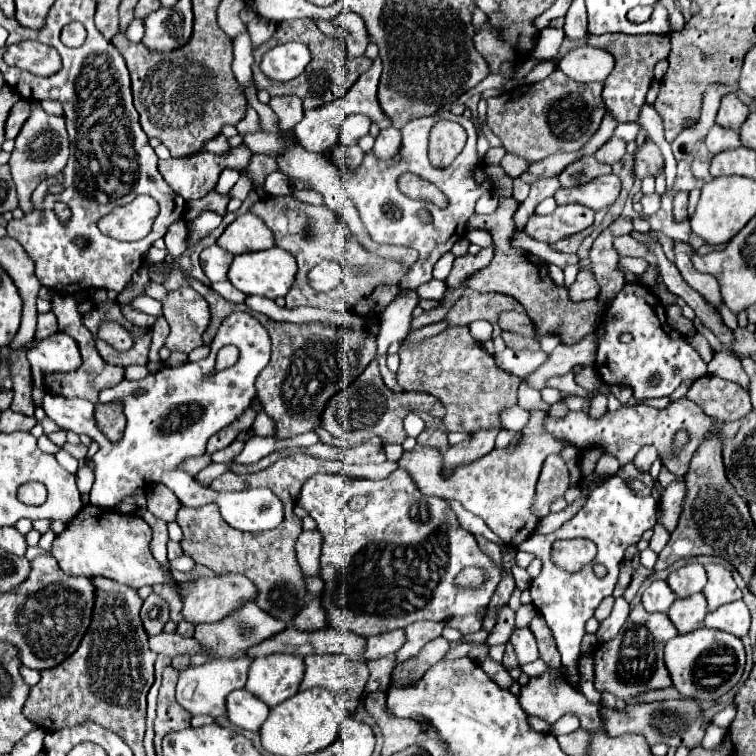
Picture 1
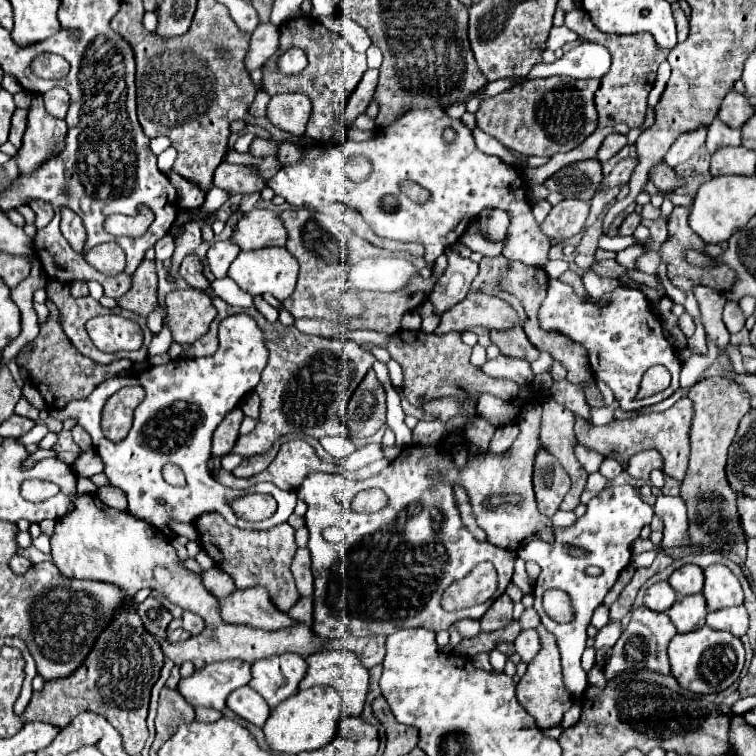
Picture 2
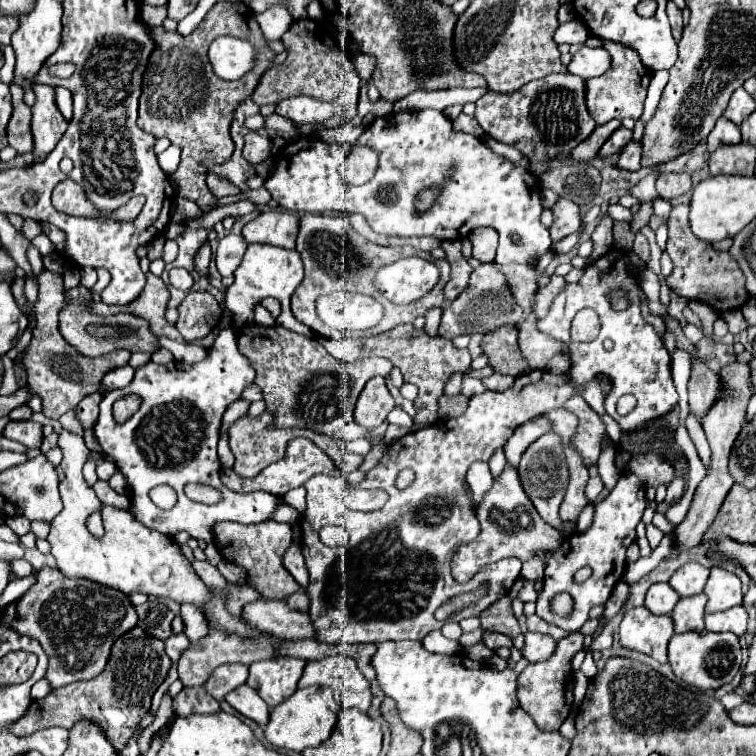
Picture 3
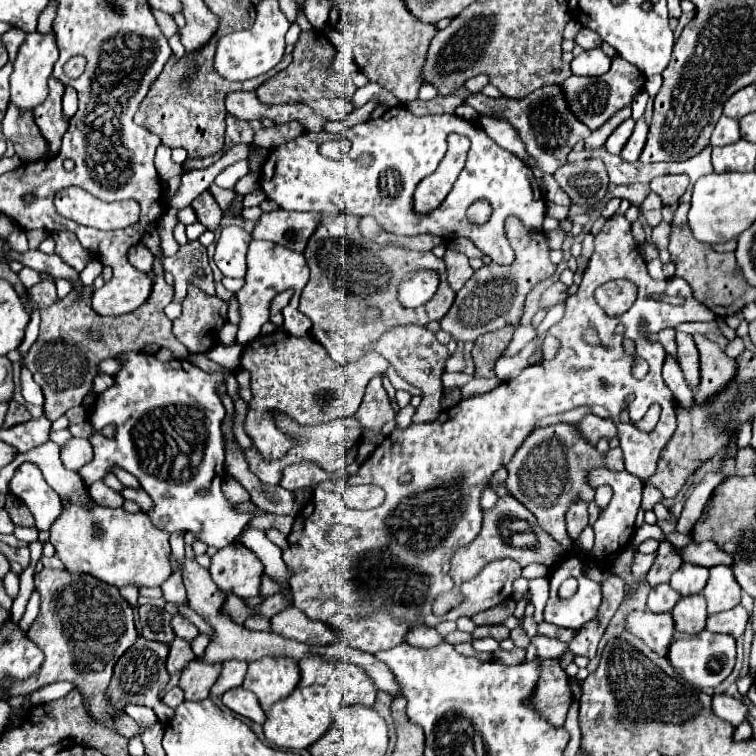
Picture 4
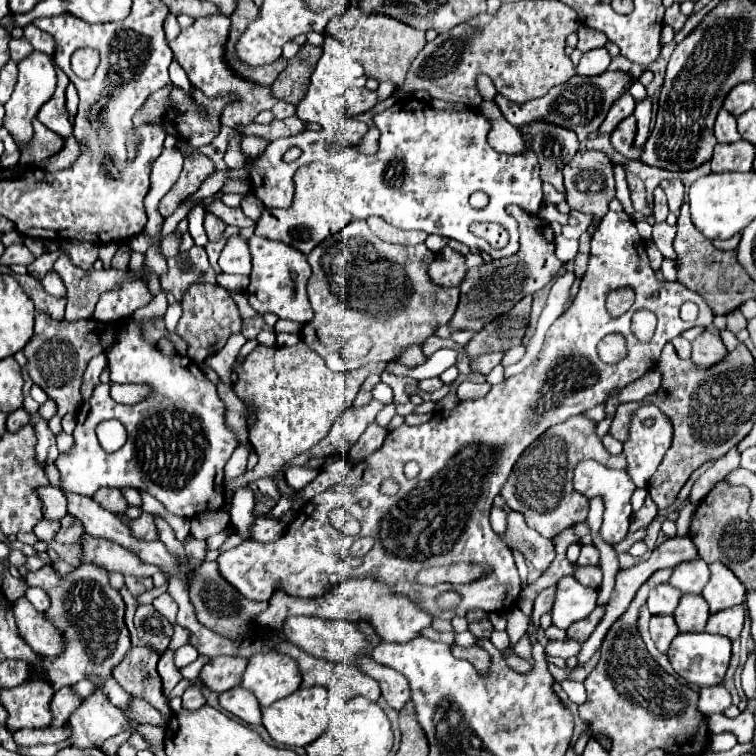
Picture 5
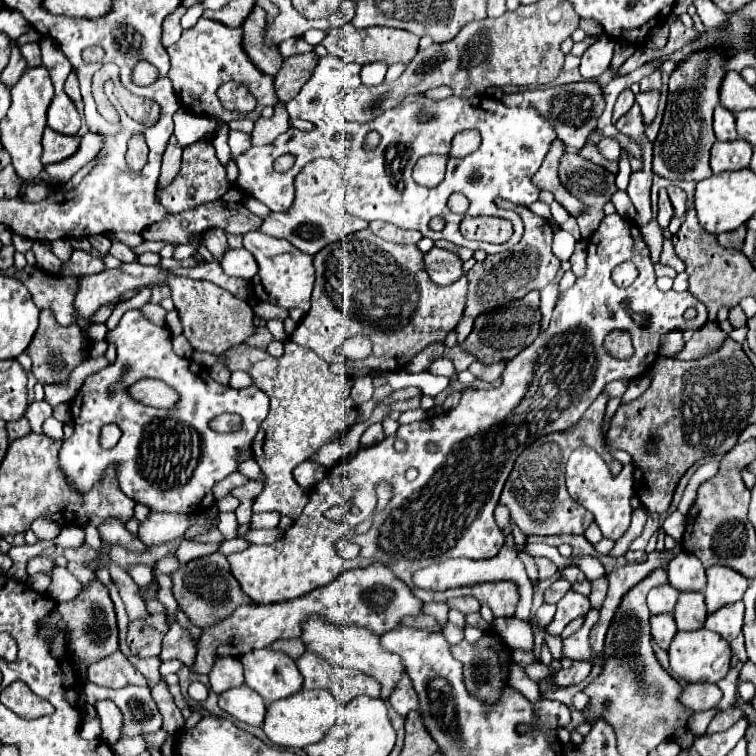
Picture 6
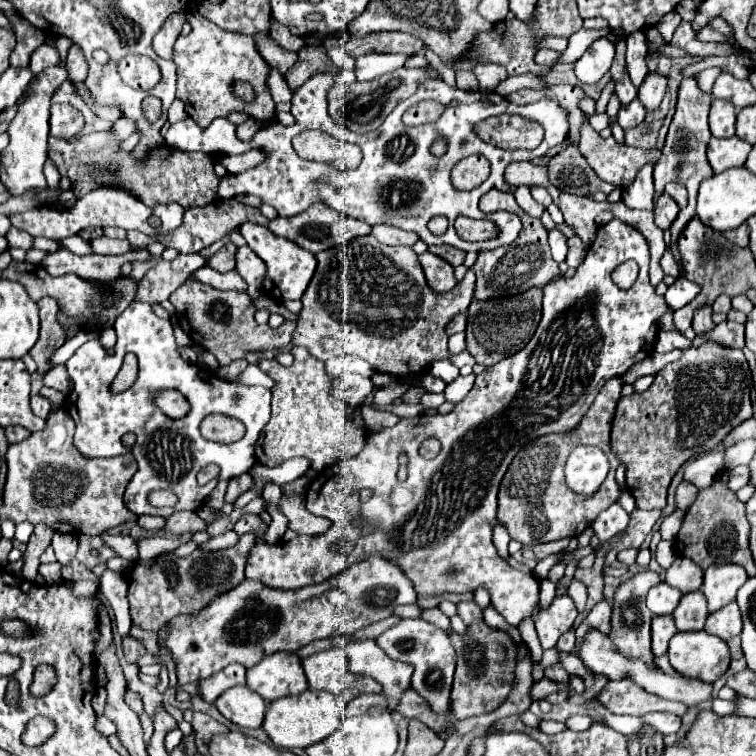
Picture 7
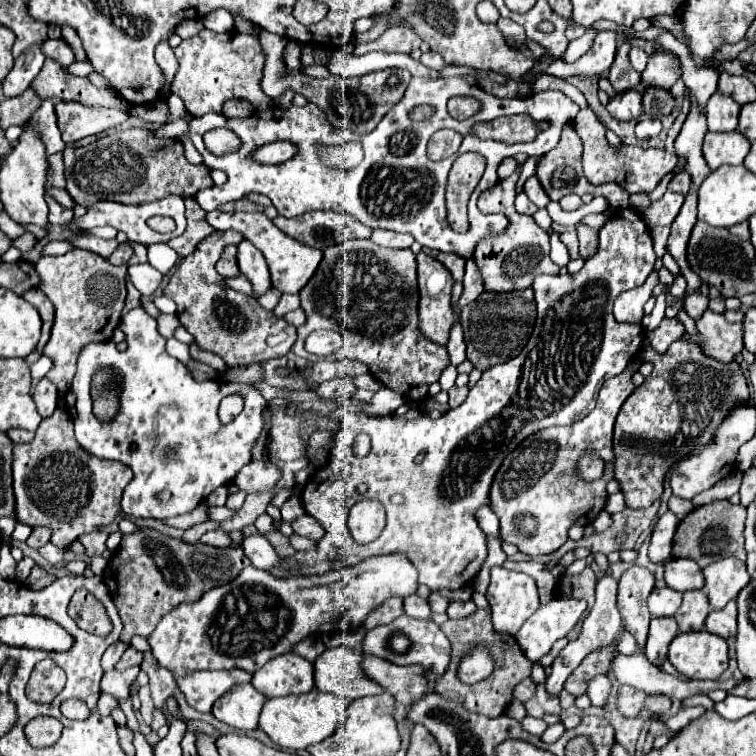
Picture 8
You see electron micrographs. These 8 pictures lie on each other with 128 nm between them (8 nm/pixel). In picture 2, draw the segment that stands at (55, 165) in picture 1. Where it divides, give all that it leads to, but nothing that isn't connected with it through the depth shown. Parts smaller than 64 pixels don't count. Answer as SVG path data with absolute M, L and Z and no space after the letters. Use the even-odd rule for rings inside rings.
M36 94L32 98L32 106L28 112L28 128L24 134L24 142L18 150L20 174L28 174L48 158L62 152L66 132L66 122L50 116L44 108L42 94ZM32 202L30 208L36 212L36 228L48 226L50 218L54 218L54 210L52 210L50 204L44 204L44 202Z

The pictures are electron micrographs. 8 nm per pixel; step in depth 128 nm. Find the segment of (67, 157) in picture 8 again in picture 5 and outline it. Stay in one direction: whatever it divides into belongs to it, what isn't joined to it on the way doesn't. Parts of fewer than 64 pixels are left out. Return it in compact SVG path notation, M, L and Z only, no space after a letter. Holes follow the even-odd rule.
M34 120L34 138L30 142L30 146L26 148L26 152L20 156L20 164L22 166L40 166L42 160L58 154L64 146L64 138L60 138L58 134L54 134L52 130L48 130L42 122ZM200 152L186 154L184 156L184 170L182 170L178 182L160 202L160 214L164 218L168 218L188 196L192 196L202 186L202 182L212 172L214 172L214 162L208 156L204 156Z

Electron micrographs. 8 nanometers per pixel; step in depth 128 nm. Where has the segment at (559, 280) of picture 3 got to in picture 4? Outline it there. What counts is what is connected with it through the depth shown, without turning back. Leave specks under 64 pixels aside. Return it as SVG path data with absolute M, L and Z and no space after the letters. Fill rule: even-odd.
M556 282L552 284L544 294L542 294L542 300L540 300L540 308L550 308L558 302L564 302L566 300L566 286L562 282ZM518 326L512 342L508 344L508 348L504 350L502 356L516 356L526 346L526 342L534 338L534 334L536 334L536 328L532 328L532 326Z

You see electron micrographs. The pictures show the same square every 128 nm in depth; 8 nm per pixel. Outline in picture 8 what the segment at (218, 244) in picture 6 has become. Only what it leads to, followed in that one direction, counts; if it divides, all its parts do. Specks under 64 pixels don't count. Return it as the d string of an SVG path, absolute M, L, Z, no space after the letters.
M226 246L218 264L216 264L216 270L224 276L224 278L232 278L232 276L238 276L240 270L236 266L236 246Z

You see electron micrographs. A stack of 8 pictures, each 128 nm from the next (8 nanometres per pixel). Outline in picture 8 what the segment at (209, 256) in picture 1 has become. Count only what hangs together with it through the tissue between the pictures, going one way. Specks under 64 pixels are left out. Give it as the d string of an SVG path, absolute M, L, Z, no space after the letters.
M242 240L238 244L238 268L240 272L254 284L254 292L258 296L266 294L266 290L270 288L270 272L266 266L266 260L262 258L262 254L258 254L258 250L254 250L254 246L250 246L250 242Z

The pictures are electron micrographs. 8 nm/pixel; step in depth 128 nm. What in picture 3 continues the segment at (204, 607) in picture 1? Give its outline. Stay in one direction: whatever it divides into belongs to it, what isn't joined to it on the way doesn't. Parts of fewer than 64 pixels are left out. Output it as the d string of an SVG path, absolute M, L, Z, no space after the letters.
M258 600L244 606L244 622L284 640L316 638L316 630L306 612L290 610L282 600Z

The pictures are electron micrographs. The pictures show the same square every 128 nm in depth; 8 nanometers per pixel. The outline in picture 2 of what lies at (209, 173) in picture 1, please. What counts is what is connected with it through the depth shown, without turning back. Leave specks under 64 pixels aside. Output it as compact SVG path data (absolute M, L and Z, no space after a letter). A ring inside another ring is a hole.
M256 138L250 146L250 154L254 156L274 156L278 150L278 144L274 140L264 140L264 138ZM168 172L170 182L174 184L174 188L178 190L178 204L182 208L194 208L194 206L202 206L204 202L204 192L200 188L196 188L192 182L184 180L182 176L178 176L176 172Z

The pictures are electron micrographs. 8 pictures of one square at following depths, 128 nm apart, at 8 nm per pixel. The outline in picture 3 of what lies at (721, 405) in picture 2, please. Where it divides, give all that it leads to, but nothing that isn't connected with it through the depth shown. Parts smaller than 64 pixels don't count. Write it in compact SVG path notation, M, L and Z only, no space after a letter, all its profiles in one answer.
M668 318L668 328L676 334L678 348L690 354L690 362L692 362L690 380L688 380L690 410L696 414L696 418L702 418L708 412L708 408L716 402L716 398L720 396L720 378L706 366L704 360L698 358L696 346L684 336L682 326L674 318Z

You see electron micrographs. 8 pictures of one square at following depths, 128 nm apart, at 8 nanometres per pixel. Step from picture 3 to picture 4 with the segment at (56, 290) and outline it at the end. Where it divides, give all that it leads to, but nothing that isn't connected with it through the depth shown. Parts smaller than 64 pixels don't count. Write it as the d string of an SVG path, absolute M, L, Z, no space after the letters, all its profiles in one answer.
M163 255L154 257L156 268L156 282L152 288L150 298L146 304L136 308L130 314L122 316L100 316L90 306L90 296L78 298L68 296L64 300L58 300L56 296L56 284L54 280L42 280L40 284L32 286L28 292L32 296L32 302L40 308L42 322L40 322L40 334L38 340L32 344L32 348L24 354L24 366L32 372L32 378L36 384L40 384L46 404L44 412L50 420L58 420L66 414L68 408L78 406L82 398L90 392L92 380L96 376L96 366L100 360L114 358L120 352L130 350L142 350L148 344L158 344L160 348L168 348L174 358L188 358L186 346L172 334L172 320L166 318L164 308L172 302L174 288L168 286L162 278Z

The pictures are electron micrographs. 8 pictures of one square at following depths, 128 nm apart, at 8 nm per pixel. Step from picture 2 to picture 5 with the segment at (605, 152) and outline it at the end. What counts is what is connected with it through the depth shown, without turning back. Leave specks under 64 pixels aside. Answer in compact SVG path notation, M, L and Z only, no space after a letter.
M628 116L612 132L612 146L614 146L614 150L624 154L626 158L640 158L642 148L634 146L634 134L636 134L636 118Z

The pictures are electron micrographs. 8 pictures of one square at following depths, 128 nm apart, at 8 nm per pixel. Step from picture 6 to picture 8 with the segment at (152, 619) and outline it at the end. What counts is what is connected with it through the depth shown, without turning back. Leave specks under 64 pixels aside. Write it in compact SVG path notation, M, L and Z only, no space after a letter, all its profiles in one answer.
M132 646L126 648L126 652L122 654L122 658L116 664L116 670L126 670L130 666L140 666L142 664L142 654L138 650L134 650Z

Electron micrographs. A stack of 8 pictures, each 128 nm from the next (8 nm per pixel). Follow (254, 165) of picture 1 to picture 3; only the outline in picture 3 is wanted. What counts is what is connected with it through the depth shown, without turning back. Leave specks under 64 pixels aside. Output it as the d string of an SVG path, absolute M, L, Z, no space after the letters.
M210 172L206 176L206 182L208 182L208 188L210 192L216 196L216 198L224 198L224 196L232 196L232 194L238 194L238 186L234 186L230 180L222 180L218 178L214 172Z

